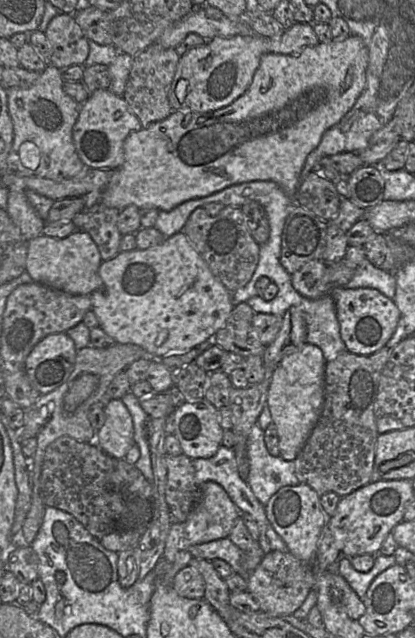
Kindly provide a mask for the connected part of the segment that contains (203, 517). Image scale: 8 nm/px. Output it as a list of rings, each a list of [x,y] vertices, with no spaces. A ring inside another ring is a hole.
[[[216,482],[199,486],[199,499],[184,522],[185,539],[190,545],[227,538],[241,511]]]

